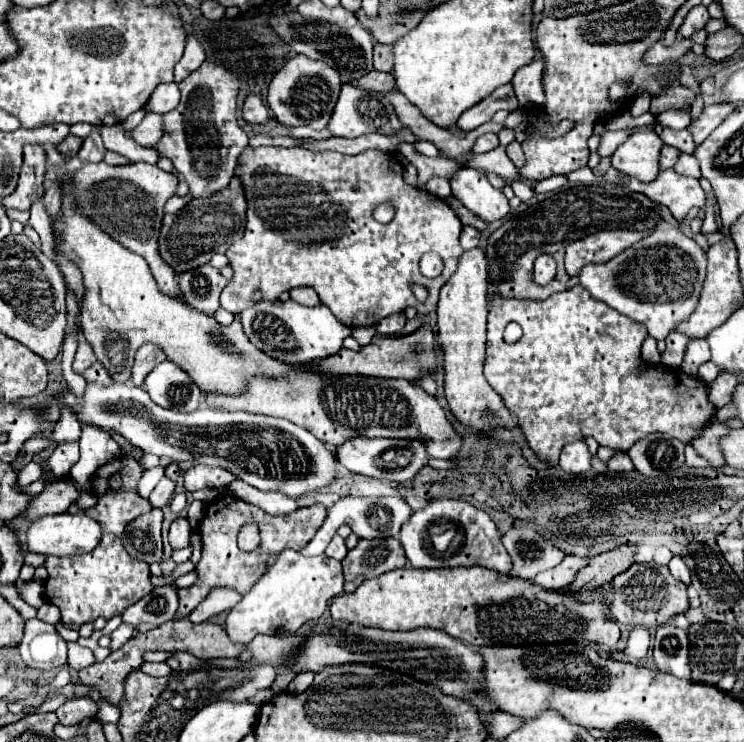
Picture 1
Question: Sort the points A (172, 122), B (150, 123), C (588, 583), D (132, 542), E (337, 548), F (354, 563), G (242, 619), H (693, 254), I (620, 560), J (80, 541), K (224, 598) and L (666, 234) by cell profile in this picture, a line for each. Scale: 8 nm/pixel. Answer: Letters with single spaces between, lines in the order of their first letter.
A
B
C I
D
E
F
G
H L
J
K

